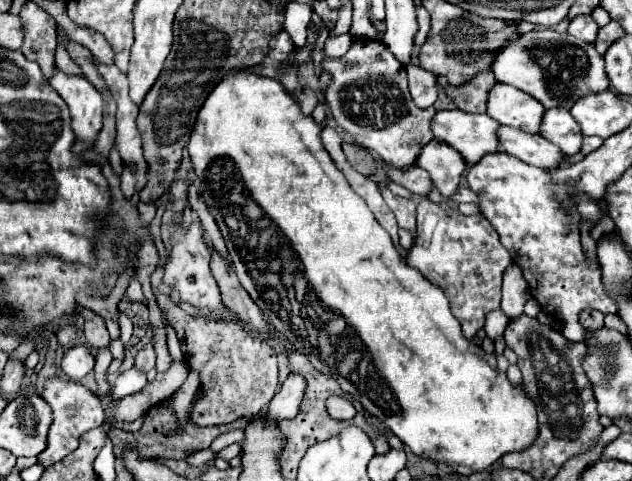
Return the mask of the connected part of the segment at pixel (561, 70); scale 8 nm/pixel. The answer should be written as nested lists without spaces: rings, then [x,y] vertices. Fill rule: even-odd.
[[[537,28],[529,34],[523,34],[519,40],[513,40],[503,50],[499,50],[495,56],[493,74],[501,84],[511,84],[531,94],[545,108],[561,106],[571,110],[577,98],[609,90],[603,56],[597,54],[595,46],[581,42],[571,34],[559,34],[549,28]]]

